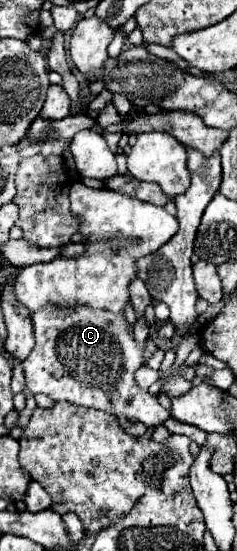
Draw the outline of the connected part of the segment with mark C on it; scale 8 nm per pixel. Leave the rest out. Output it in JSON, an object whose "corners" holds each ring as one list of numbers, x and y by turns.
{"corners":[[46,306,32,316,36,346,24,360,26,386,32,394,46,394,54,400,66,400,78,406,104,410,122,418,136,418,148,428,154,428,170,418,158,404,158,398,142,390,134,382,134,372,144,362,144,346,136,344,124,316,80,308]]}

